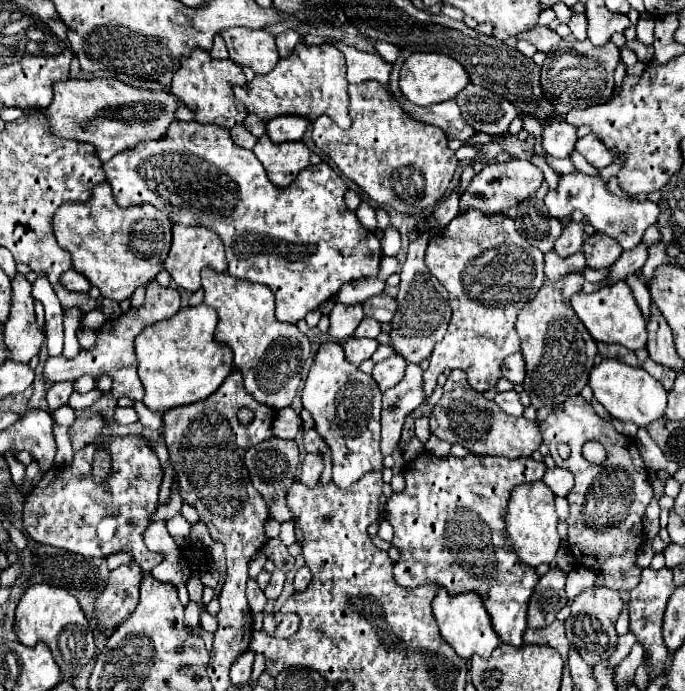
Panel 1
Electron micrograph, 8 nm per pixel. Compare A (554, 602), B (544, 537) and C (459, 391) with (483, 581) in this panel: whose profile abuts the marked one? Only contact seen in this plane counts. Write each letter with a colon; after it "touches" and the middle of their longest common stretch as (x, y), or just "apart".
A: touches (529, 601)
B: touches (506, 526)
C: touches (500, 456)

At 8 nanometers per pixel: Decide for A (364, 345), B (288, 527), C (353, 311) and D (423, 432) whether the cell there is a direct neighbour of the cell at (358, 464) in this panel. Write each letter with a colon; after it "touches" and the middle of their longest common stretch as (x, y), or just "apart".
A: touches (346, 358)
B: apart
C: touches (335, 340)
D: apart

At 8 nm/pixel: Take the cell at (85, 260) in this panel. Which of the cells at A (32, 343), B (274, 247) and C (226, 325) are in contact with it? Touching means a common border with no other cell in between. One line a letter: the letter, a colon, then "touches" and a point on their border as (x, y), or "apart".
A: apart
B: touches (137, 204)
C: apart

